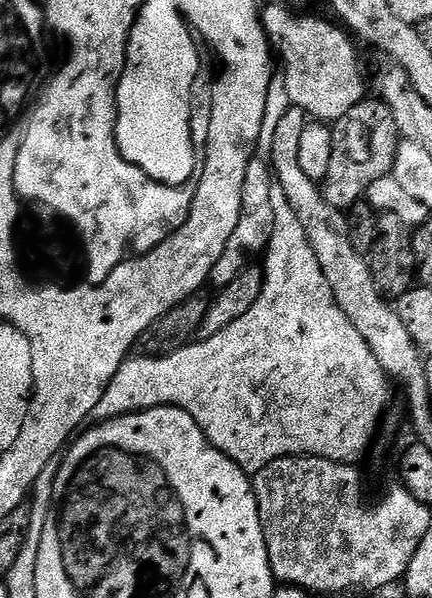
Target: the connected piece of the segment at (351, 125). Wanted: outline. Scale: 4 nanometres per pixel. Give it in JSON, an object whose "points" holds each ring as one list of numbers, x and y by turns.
{"points":[[364,100,355,104,342,119,332,123,331,129,331,164,327,168,324,182,320,183,321,194,327,204,347,212,368,195,375,180,383,180,392,175,399,135,391,112,380,100]]}

